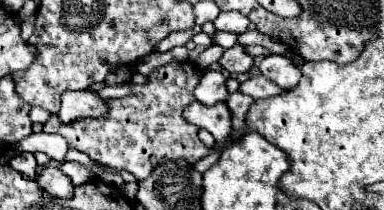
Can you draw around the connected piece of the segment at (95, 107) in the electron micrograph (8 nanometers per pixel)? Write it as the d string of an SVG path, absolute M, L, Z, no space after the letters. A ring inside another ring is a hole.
M66 91L62 95L62 107L58 117L62 123L70 123L80 117L102 117L106 115L106 99L102 99L96 91Z

